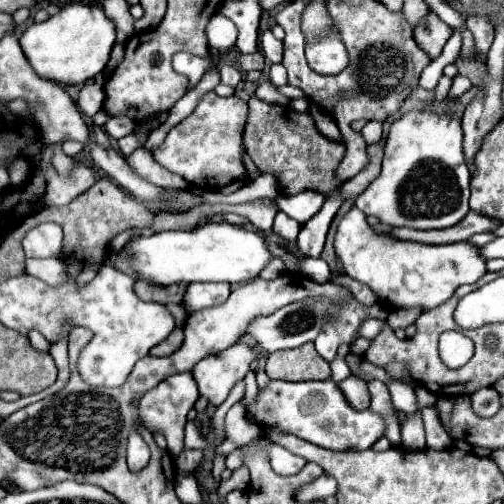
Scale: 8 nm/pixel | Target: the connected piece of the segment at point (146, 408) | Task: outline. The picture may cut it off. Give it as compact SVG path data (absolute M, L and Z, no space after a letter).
M177 373L161 381L157 387L143 393L143 397L137 403L137 423L139 427L149 429L151 433L161 433L167 439L169 453L179 455L183 449L183 429L187 423L187 413L193 409L195 401L199 397L195 379L191 373Z

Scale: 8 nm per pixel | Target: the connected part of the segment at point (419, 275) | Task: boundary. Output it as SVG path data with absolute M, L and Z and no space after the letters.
M351 207L341 219L335 249L337 257L343 261L345 273L365 283L377 295L377 303L383 307L421 307L427 311L445 303L459 285L475 283L481 275L485 275L485 259L479 257L477 247L469 243L421 245L397 241L385 233L375 233L367 225L365 213L361 213L357 207Z

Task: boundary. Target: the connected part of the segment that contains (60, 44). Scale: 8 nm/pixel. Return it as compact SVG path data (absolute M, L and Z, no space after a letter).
M75 1L63 5L61 11L47 21L29 25L23 31L19 43L25 57L29 59L29 65L33 71L37 71L37 75L41 75L41 79L61 85L83 85L105 69L115 43L115 25L97 5Z

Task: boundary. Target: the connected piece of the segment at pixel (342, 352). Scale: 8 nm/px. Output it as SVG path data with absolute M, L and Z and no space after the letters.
M341 345L341 347L339 347L339 353L337 353L337 357L335 357L335 361L331 363L331 371L333 371L331 379L333 379L335 383L341 383L343 379L347 379L347 377L351 375L349 365L345 363L345 355L347 355L347 353L349 353L349 345Z

